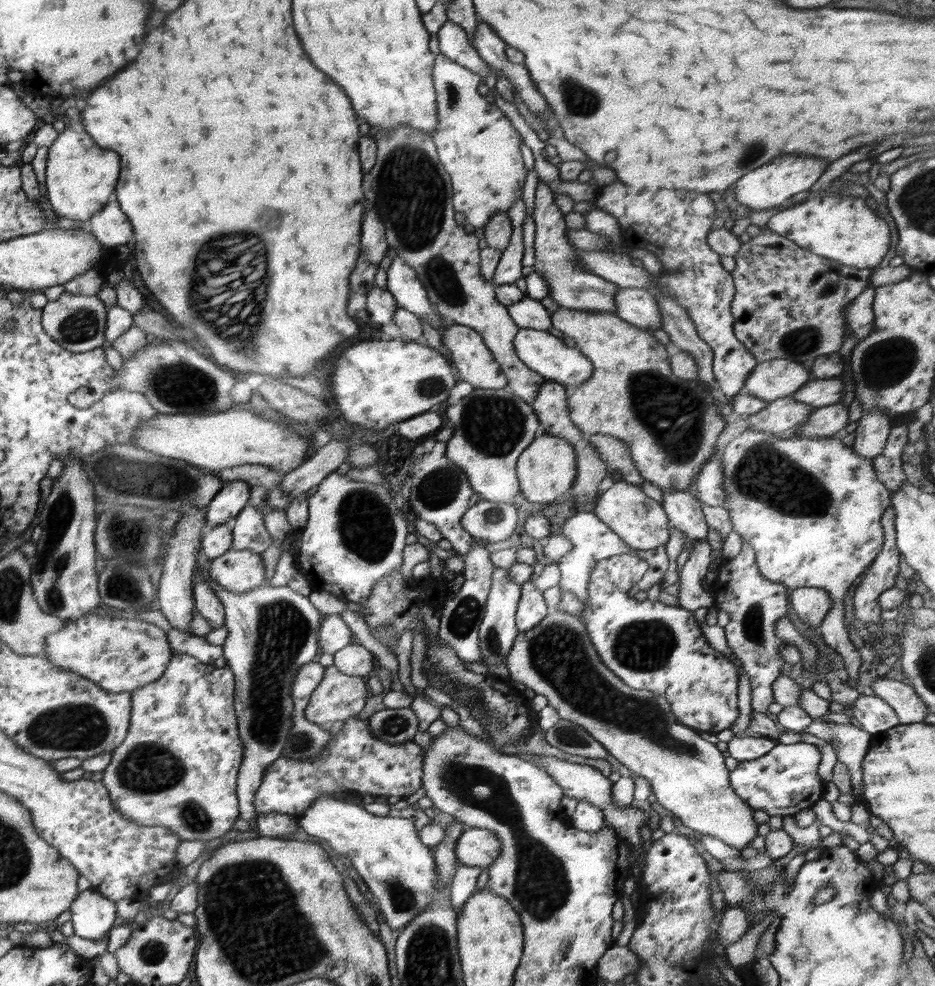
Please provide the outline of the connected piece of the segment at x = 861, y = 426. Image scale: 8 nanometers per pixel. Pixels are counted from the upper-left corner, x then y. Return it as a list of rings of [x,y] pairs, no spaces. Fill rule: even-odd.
[[[880,409],[864,411],[855,431],[856,441],[852,446],[853,452],[872,460],[879,456],[893,428],[891,420],[888,413],[880,411]]]

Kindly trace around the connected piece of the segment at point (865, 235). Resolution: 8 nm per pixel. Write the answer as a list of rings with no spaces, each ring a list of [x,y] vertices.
[[[837,189],[817,192],[817,196],[804,204],[792,206],[772,216],[766,223],[772,232],[788,238],[825,259],[858,268],[878,267],[890,247],[888,223],[866,205],[862,197],[852,198]]]

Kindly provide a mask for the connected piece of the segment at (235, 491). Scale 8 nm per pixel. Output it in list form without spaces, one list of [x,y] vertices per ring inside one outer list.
[[[234,481],[229,486],[224,486],[215,498],[208,504],[205,513],[206,523],[202,527],[202,537],[214,526],[220,526],[228,522],[248,504],[250,495],[250,483],[245,481]]]

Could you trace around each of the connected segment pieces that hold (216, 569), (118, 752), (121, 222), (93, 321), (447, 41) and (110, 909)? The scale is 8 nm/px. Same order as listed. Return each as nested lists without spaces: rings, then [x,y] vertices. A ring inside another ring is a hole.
[[[248,550],[230,551],[213,560],[210,577],[234,593],[246,593],[265,584],[261,554]]]
[[[178,653],[172,657],[164,674],[154,683],[131,692],[131,717],[126,738],[110,753],[110,764],[103,770],[102,784],[110,790],[116,811],[126,819],[141,825],[164,826],[172,829],[182,840],[212,840],[228,833],[239,818],[237,799],[237,776],[244,756],[244,747],[239,735],[237,714],[233,705],[235,691],[234,674],[229,668],[217,668],[214,663],[206,664],[190,654]]]
[[[112,199],[102,211],[98,211],[96,216],[88,220],[86,227],[100,243],[111,248],[127,244],[133,233],[132,223],[126,218],[119,204]]]
[[[64,292],[57,300],[48,301],[42,312],[43,328],[70,352],[88,352],[94,348],[99,349],[104,344],[108,308],[98,297]]]
[[[446,21],[438,30],[438,48],[440,54],[450,58],[452,62],[474,72],[486,79],[491,74],[490,66],[482,60],[477,50],[468,42],[468,34],[464,28]]]
[[[92,888],[80,892],[69,908],[74,935],[80,939],[100,941],[119,920],[115,903]]]

